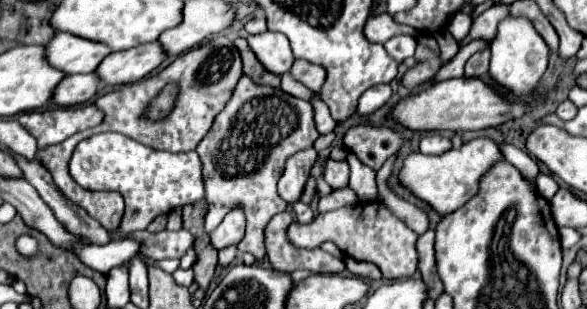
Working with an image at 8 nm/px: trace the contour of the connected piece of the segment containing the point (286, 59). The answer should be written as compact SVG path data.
M262 32L256 36L248 36L248 46L264 64L264 68L272 74L282 76L294 64L290 42L280 32Z

